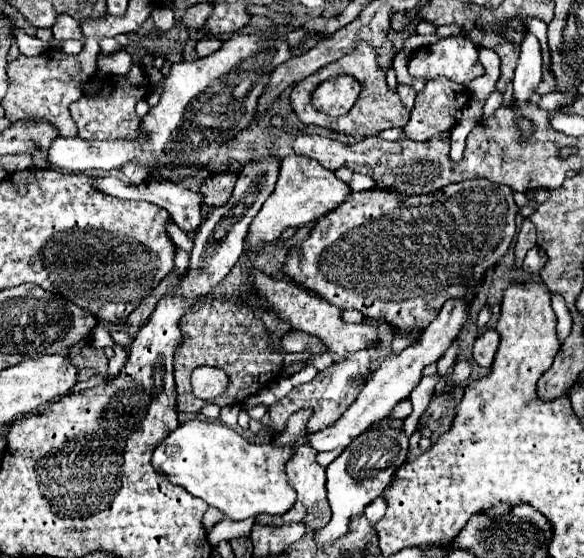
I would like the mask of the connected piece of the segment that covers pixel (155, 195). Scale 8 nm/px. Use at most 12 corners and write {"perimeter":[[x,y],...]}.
{"perimeter":[[97,177],[99,191],[167,209],[192,235],[202,223],[203,195],[171,181],[129,185]]}

